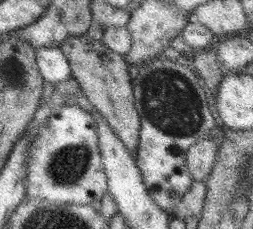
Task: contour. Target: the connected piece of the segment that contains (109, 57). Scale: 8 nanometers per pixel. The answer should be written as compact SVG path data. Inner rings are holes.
M86 34L71 36L59 47L70 66L71 75L82 94L107 121L123 147L135 160L138 151L140 118L134 107L134 97L130 84L132 70L124 58L108 50L100 41L91 40Z

